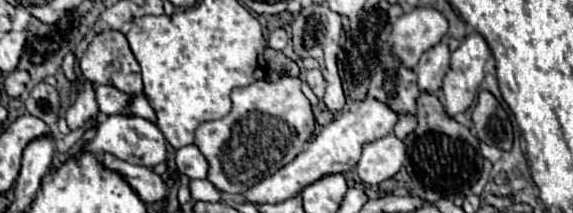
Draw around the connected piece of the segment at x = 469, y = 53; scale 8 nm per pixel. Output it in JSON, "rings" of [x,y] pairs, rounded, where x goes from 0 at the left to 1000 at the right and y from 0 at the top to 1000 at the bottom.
{"rings":[[[818,155],[787,249],[787,324],[773,380],[780,540],[791,549],[822,502],[846,362],[843,315],[853,268],[857,230],[836,155]]]}

